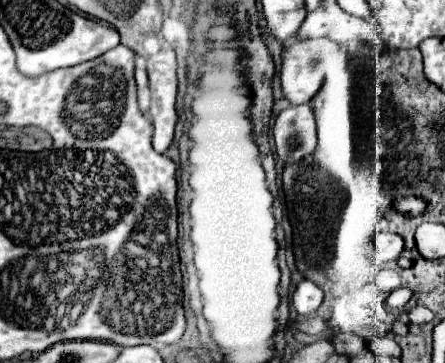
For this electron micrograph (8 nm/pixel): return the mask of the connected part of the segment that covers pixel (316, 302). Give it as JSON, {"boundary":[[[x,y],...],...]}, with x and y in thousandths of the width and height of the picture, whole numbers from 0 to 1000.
{"boundary":[[[679,769],[665,785],[665,802],[656,813],[656,840],[670,857],[670,868],[697,868],[719,846],[724,824],[728,824],[724,796],[715,785],[706,785],[701,774]]]}

